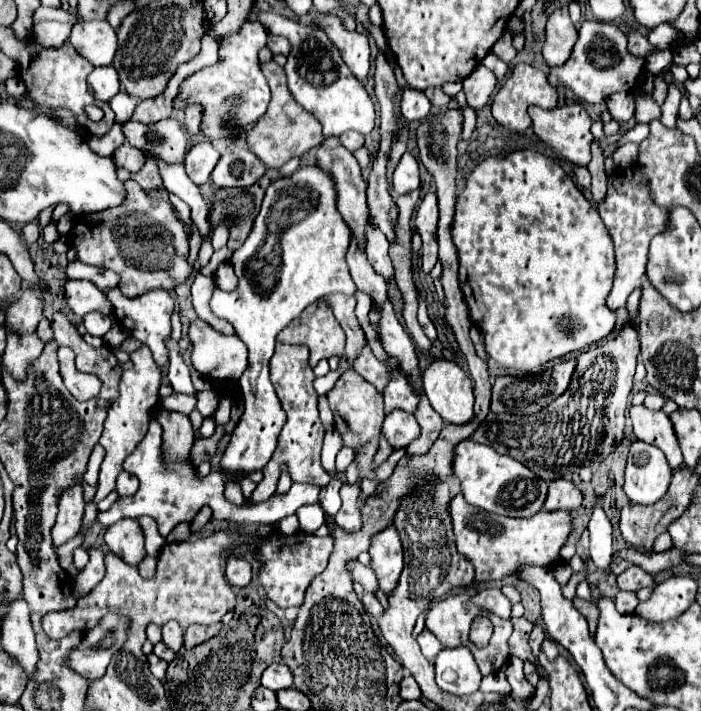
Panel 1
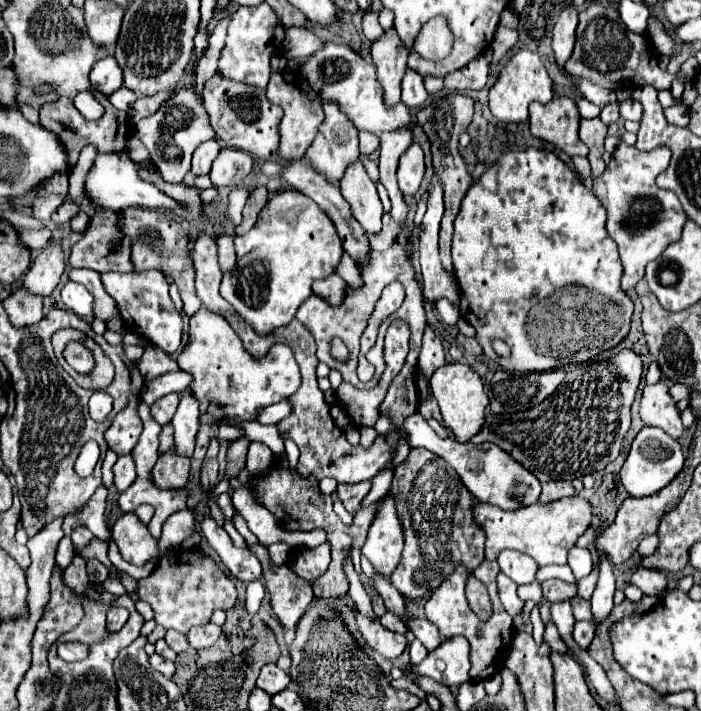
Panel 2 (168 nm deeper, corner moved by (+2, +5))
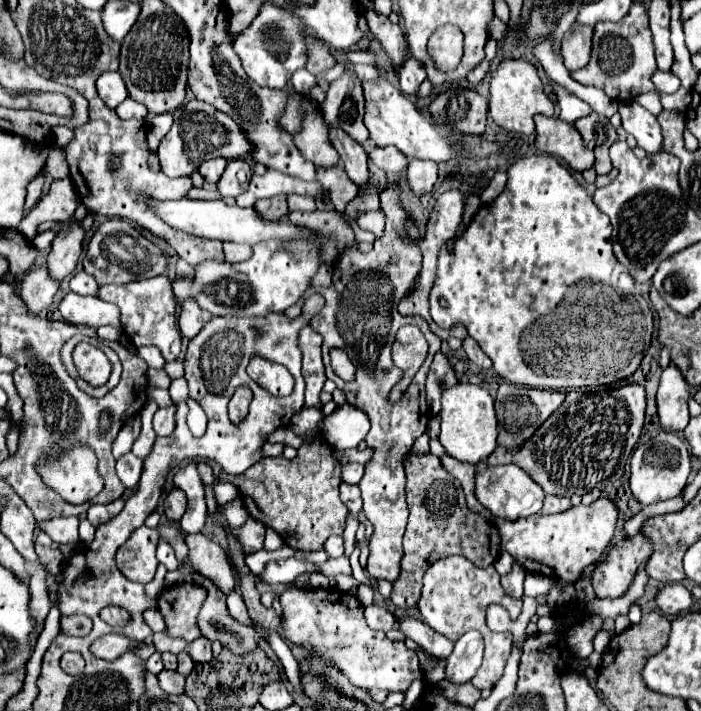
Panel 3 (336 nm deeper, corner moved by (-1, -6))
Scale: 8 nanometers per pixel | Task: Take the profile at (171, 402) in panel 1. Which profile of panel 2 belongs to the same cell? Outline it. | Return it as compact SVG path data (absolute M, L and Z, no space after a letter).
M179 394L161 396L161 398L151 406L151 416L153 416L153 420L157 420L161 426L165 426L165 424L171 422L177 406L179 406Z

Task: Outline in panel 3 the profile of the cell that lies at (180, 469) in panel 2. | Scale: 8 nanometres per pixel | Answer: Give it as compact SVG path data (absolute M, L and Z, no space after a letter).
M174 487L168 493L166 501L164 501L164 513L166 513L166 517L172 519L172 521L178 521L182 517L182 513L184 513L184 507L186 507L186 495L178 487Z

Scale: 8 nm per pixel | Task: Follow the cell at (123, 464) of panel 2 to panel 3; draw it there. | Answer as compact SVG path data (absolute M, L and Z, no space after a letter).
M126 453L124 457L120 457L116 461L116 473L122 481L122 485L126 489L134 489L140 481L140 473L142 473L142 461L136 459L136 455L132 453Z

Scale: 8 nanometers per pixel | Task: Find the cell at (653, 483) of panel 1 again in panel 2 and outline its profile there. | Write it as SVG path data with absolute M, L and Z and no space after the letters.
M645 426L637 438L631 444L629 456L621 468L621 482L625 486L625 490L635 496L635 498L643 498L643 496L651 496L657 490L665 488L683 468L685 456L681 450L681 444L677 440L673 440L669 434L665 434L661 428L649 428Z

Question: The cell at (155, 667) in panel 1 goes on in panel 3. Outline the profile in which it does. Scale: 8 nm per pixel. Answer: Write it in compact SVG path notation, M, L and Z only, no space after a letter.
M162 671L158 673L158 681L160 681L160 687L172 695L180 695L184 693L184 675L180 675L178 671Z

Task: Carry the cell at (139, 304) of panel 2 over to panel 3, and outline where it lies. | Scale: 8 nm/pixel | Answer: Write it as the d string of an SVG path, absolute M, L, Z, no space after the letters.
M164 273L156 275L152 279L126 283L126 285L102 285L98 291L98 297L120 307L122 327L132 345L136 345L136 347L154 345L160 349L160 353L166 361L178 359L178 355L182 351L182 333L176 327L176 317L174 317L172 281Z

